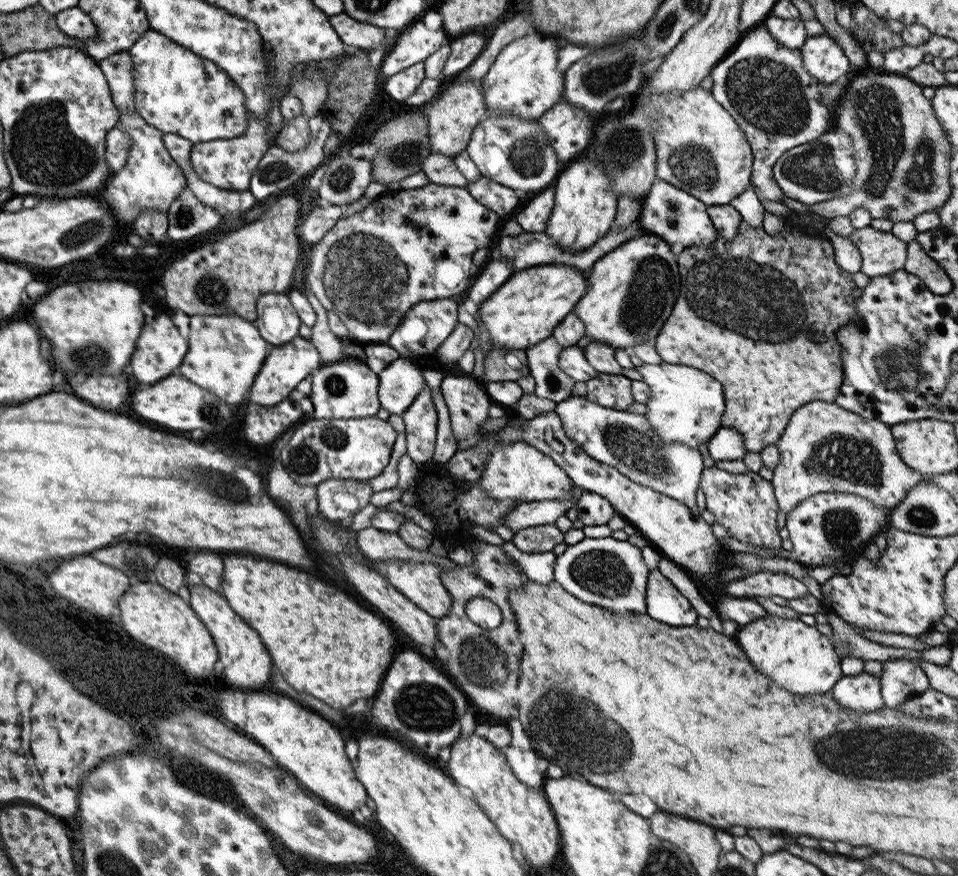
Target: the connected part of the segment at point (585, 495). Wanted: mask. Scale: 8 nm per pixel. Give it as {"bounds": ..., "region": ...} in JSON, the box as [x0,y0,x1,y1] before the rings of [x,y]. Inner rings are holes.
{"bounds":[576,491,616,526],"region":[[[583,491],[576,500],[577,518],[582,520],[585,526],[602,526],[616,514],[613,506],[595,492]]]}

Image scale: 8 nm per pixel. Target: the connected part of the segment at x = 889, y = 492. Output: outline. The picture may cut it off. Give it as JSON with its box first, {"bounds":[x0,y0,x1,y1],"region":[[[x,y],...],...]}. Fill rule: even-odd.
{"bounds":[771,402,931,514],"region":[[[808,402],[806,406],[798,408],[794,414],[790,417],[785,431],[782,433],[782,436],[777,440],[776,445],[779,450],[780,462],[778,466],[774,468],[773,479],[771,480],[774,491],[774,496],[776,497],[780,512],[784,514],[789,514],[791,510],[794,510],[803,500],[812,496],[813,494],[818,493],[836,493],[842,492],[846,494],[855,494],[856,496],[861,496],[870,502],[873,502],[874,506],[883,506],[883,508],[892,509],[895,507],[901,498],[904,498],[904,495],[912,488],[913,486],[918,485],[923,478],[931,478],[930,475],[925,476],[921,472],[910,468],[897,453],[894,437],[891,433],[891,426],[885,425],[884,422],[879,420],[869,421],[867,418],[861,417],[859,414],[853,413],[852,411],[846,410],[841,406],[838,406],[835,402]]]}

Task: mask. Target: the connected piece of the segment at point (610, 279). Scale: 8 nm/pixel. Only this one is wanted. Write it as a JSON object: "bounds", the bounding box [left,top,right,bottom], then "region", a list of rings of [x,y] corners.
{"bounds":[574,233,679,349],"region":[[[643,233],[613,252],[598,259],[589,272],[589,287],[578,301],[574,312],[584,323],[585,334],[594,341],[600,341],[615,349],[633,348],[635,344],[652,343],[658,336],[665,320],[671,315],[679,295],[679,264],[671,246],[658,236]]]}

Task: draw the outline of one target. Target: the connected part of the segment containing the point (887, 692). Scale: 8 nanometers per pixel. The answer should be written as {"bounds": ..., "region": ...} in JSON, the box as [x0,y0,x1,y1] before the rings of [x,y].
{"bounds":[881,660,930,708],"region":[[[890,660],[882,664],[881,695],[888,708],[895,708],[930,687],[926,673],[912,660]]]}

